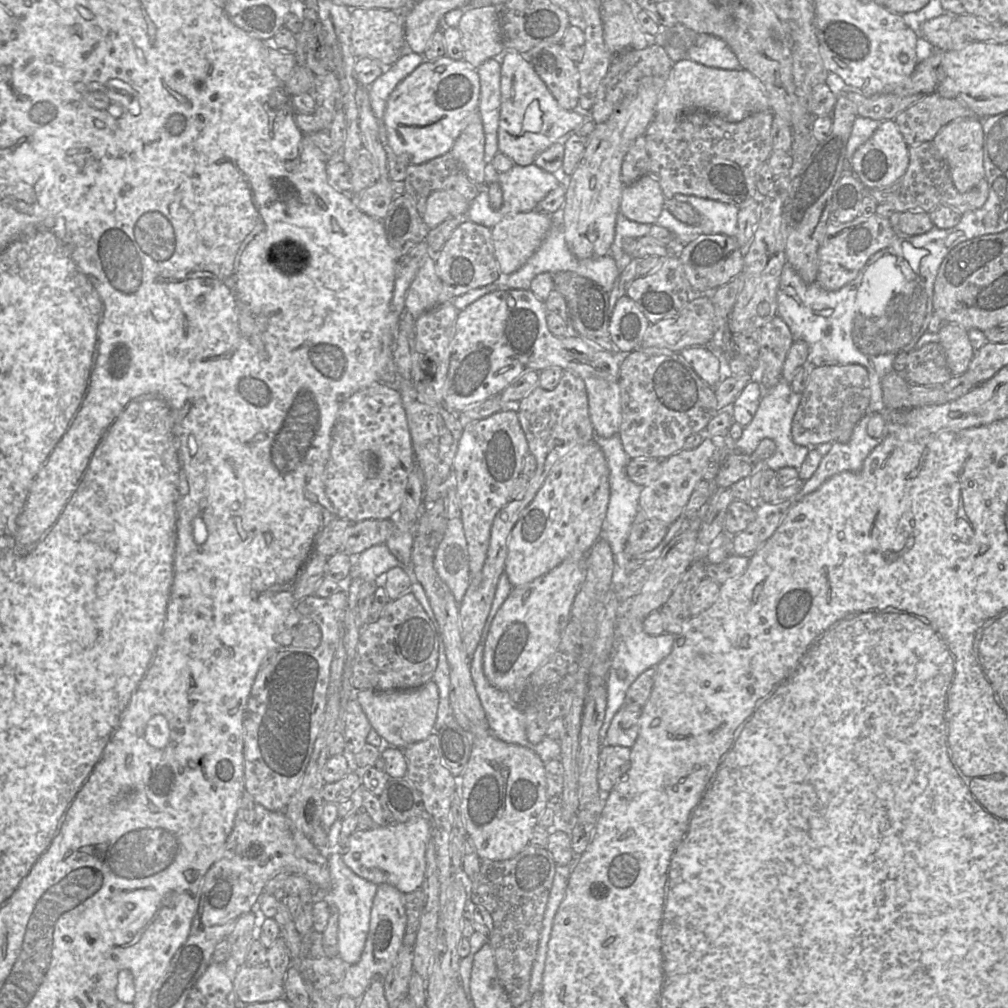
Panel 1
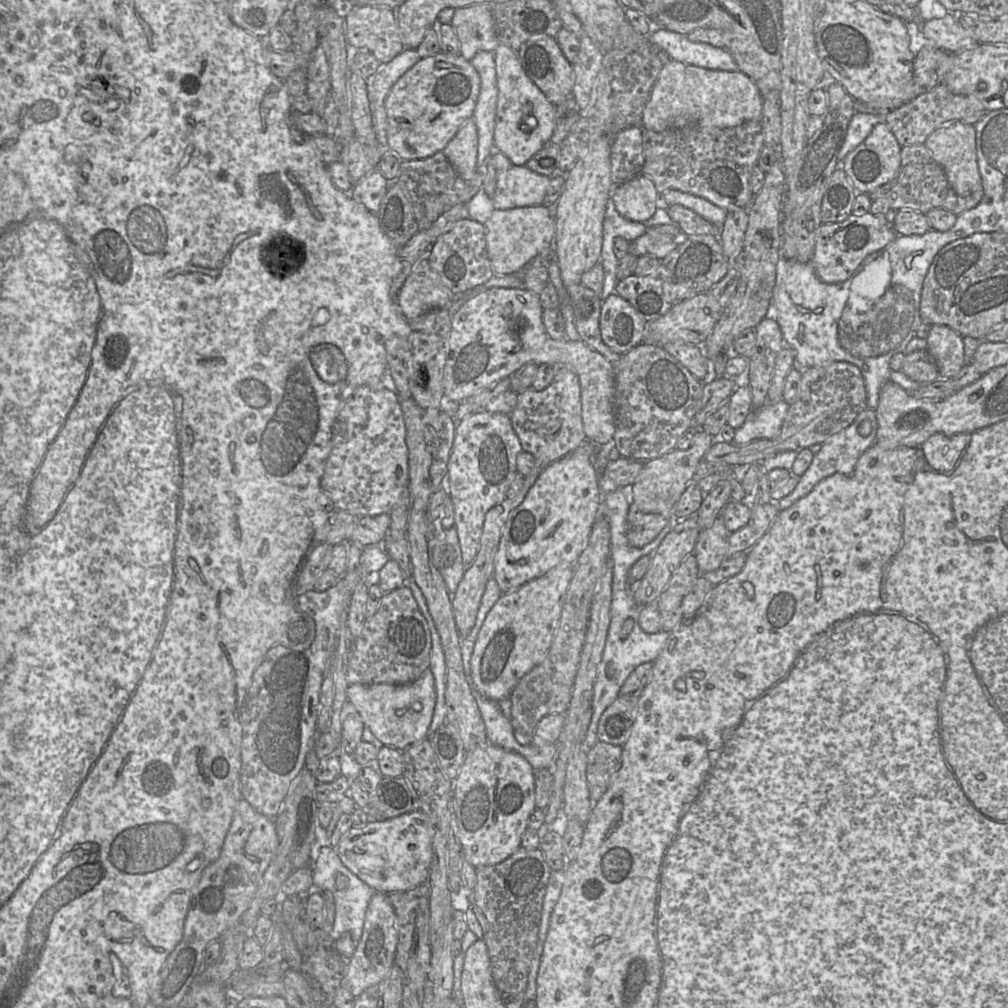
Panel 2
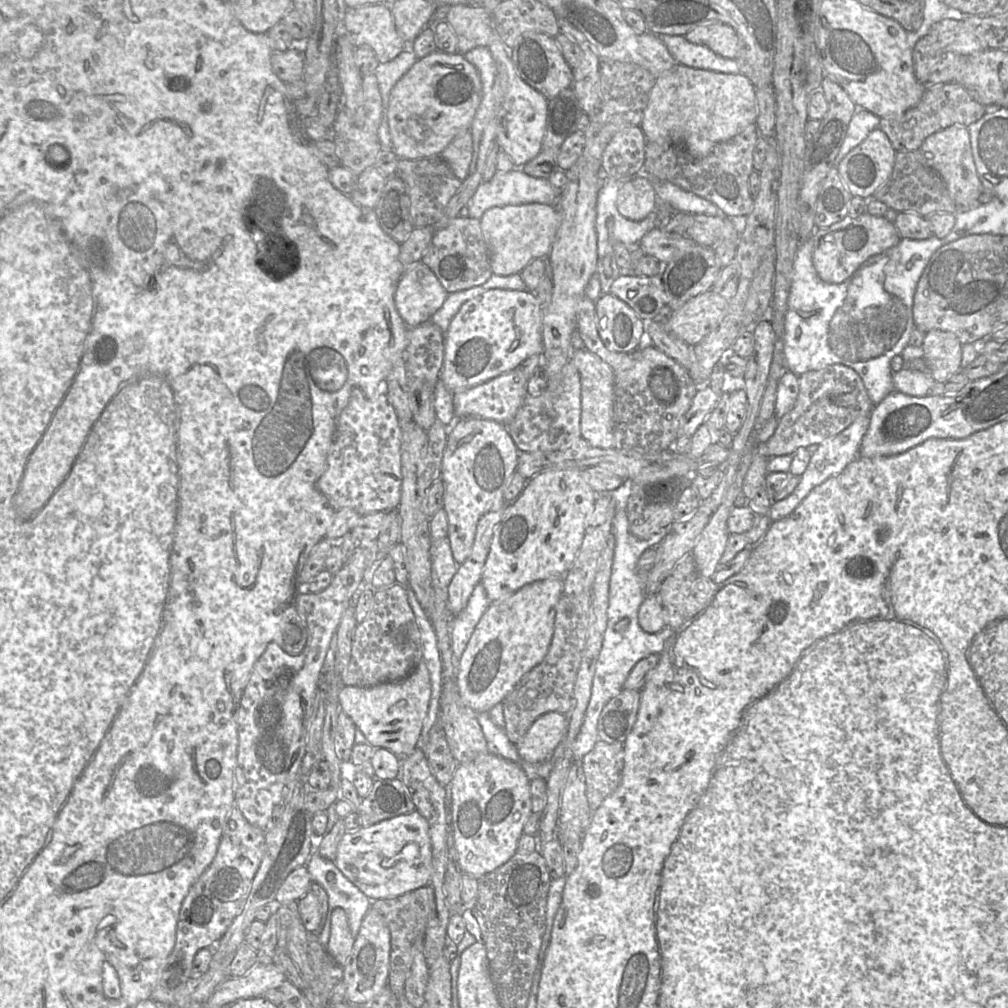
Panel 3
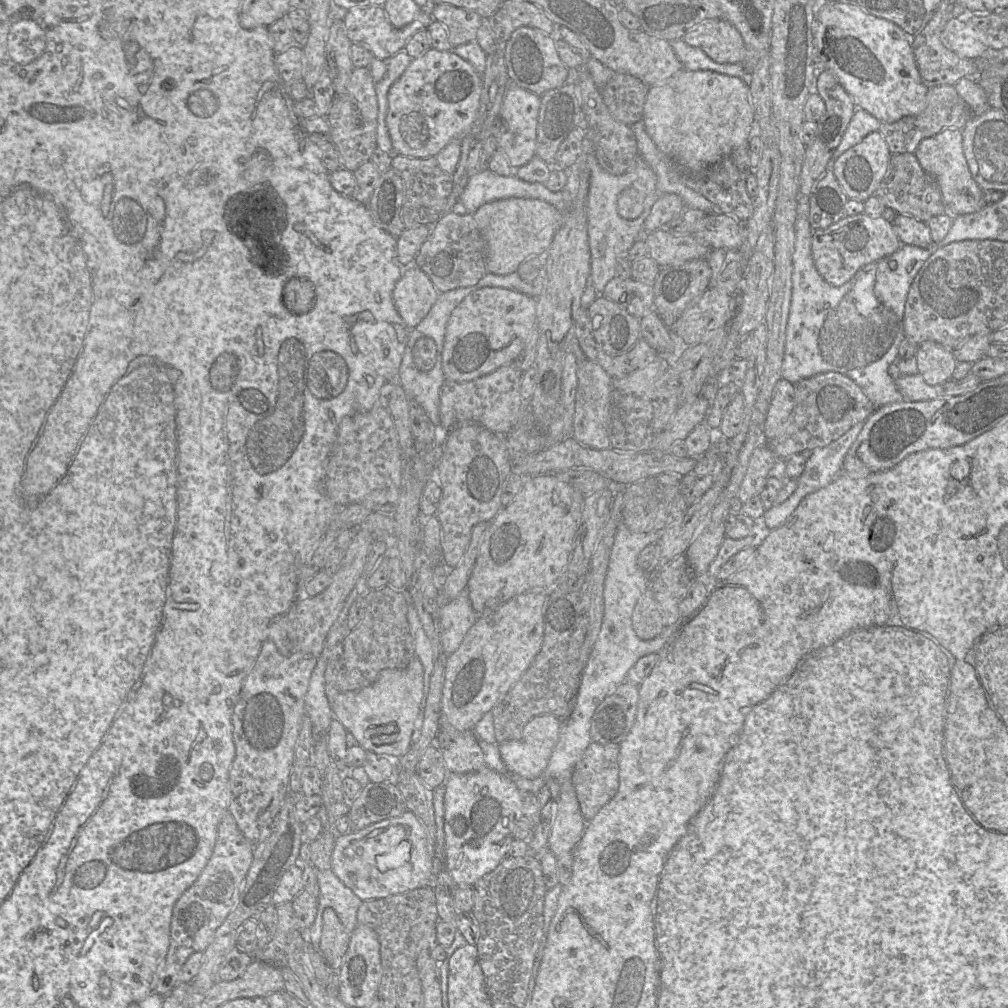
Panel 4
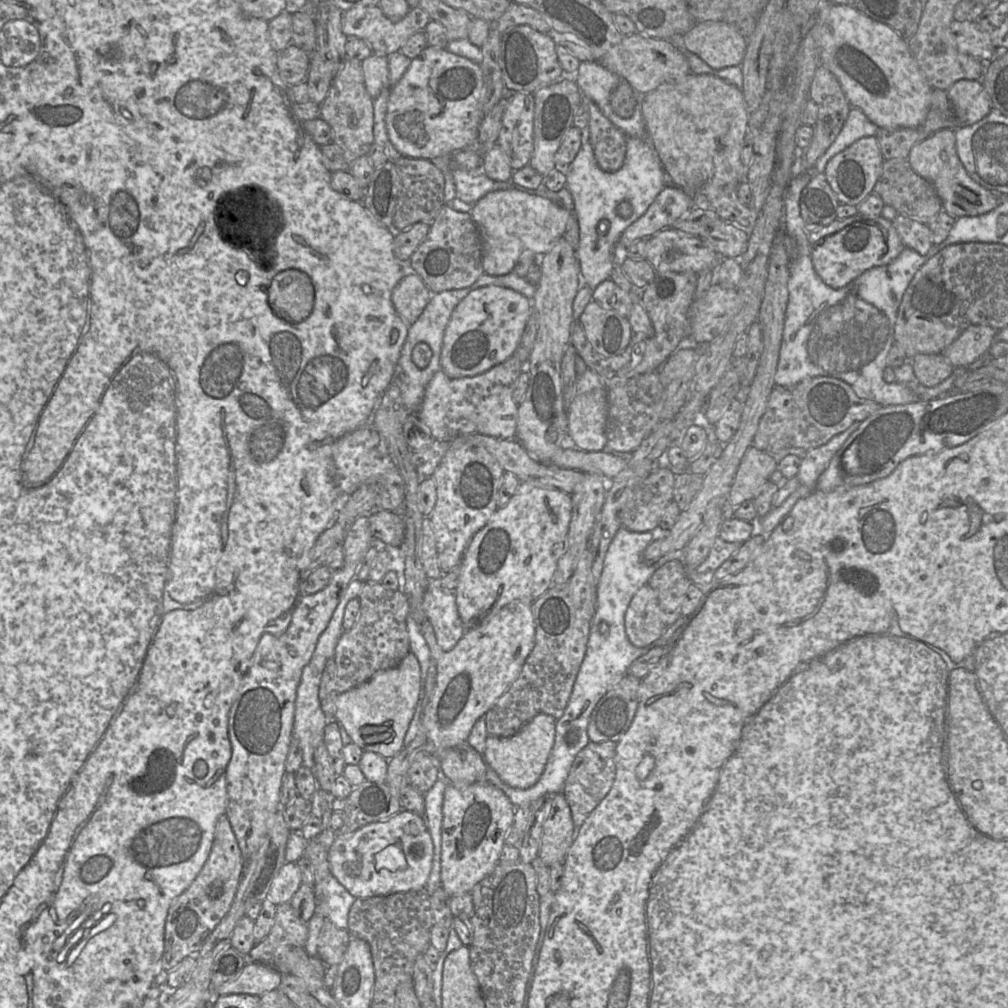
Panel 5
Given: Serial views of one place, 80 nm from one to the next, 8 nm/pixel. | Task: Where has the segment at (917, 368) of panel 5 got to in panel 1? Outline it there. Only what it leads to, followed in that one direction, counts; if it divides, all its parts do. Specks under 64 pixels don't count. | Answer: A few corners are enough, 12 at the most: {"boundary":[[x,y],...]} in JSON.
{"boundary":[[947,323],[938,336],[951,374],[965,374],[975,354],[968,331]]}

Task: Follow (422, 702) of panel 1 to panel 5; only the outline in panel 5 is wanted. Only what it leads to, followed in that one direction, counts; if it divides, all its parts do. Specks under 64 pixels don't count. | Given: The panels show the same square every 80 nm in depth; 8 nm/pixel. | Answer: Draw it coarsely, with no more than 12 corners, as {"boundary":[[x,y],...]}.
{"boundary":[[418,659],[337,695],[334,721],[387,760],[421,692]]}

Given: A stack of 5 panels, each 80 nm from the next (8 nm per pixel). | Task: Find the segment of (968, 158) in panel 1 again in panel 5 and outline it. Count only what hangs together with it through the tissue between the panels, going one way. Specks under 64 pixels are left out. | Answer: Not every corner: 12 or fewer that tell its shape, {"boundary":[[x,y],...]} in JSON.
{"boundary":[[954,129],[916,143],[907,160],[955,219],[987,213],[1000,196],[968,175]]}

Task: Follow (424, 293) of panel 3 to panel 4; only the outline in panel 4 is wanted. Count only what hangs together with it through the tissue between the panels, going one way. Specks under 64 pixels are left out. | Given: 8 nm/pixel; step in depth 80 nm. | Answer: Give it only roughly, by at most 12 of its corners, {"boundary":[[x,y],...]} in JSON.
{"boundary":[[417,266],[403,269],[392,304],[415,328],[439,291]]}

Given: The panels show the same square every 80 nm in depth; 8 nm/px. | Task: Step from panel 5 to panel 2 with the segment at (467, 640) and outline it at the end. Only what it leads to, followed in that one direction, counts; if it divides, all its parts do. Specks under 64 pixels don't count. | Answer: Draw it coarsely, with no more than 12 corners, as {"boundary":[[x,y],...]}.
{"boundary":[[574,566],[503,594],[470,662],[493,700],[547,657]]}

